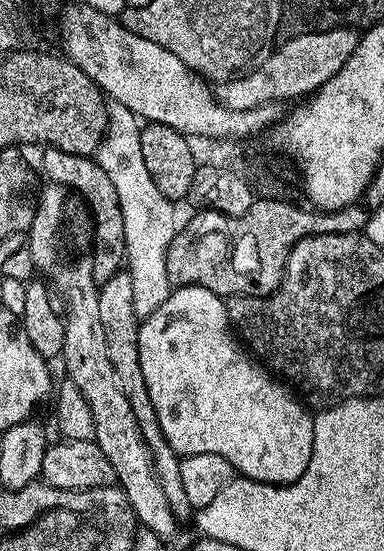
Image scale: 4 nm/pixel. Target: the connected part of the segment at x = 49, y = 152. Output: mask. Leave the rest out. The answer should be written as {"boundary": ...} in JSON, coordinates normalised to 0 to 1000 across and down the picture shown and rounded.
{"boundary":[[[120,267],[115,276],[117,285],[109,287],[107,298],[117,303],[120,316],[128,318],[125,325],[141,334],[156,334],[172,343],[188,345],[232,376],[242,401],[237,441],[242,503],[253,517],[279,512],[279,505],[318,492],[326,472],[320,381],[310,381],[310,352],[299,352],[299,330],[289,330],[289,323],[279,323],[268,301],[258,301],[242,283],[198,283],[133,267]]]}

